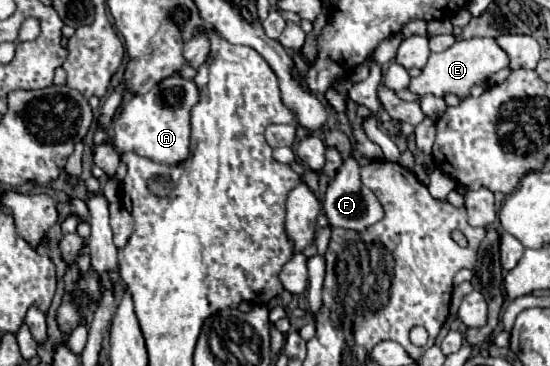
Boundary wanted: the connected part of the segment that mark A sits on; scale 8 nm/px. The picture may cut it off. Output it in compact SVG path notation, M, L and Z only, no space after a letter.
M180 76L162 80L144 96L132 96L112 122L112 144L116 152L136 152L162 164L182 162L188 156L190 144L190 110L198 100L196 84Z

